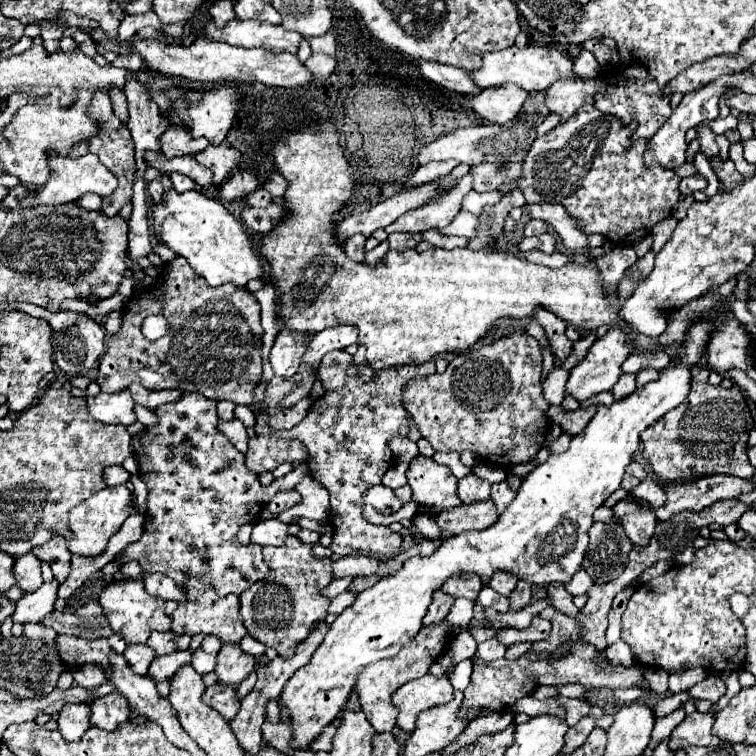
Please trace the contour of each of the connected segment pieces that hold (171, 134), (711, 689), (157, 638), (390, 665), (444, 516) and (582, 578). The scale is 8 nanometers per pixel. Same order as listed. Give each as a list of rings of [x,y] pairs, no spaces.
[[[172,125],[166,129],[166,133],[162,133],[160,137],[160,145],[162,145],[162,153],[166,157],[176,157],[176,155],[192,155],[198,151],[204,151],[210,141],[204,137],[190,137],[190,129],[186,125]]]
[[[710,675],[702,683],[696,683],[694,687],[690,687],[686,693],[690,695],[690,699],[708,699],[708,701],[716,703],[726,693],[726,685],[720,677]]]
[[[164,631],[164,633],[152,633],[150,635],[150,639],[148,639],[148,643],[152,645],[152,649],[156,651],[156,655],[164,655],[164,653],[170,653],[170,651],[174,651],[176,649],[176,643],[174,643],[174,639],[176,639],[178,635],[174,633],[174,631]]]
[[[446,621],[424,625],[420,629],[420,633],[410,641],[410,645],[402,647],[398,655],[394,655],[394,657],[390,657],[386,661],[378,661],[374,665],[368,665],[368,667],[362,669],[362,673],[358,673],[354,689],[358,693],[362,711],[366,713],[366,719],[372,723],[372,727],[378,733],[388,733],[396,725],[396,715],[398,715],[396,711],[398,709],[394,709],[394,705],[390,701],[390,695],[400,685],[408,683],[410,679],[418,679],[418,677],[426,675],[428,669],[430,669],[430,665],[436,661],[436,657],[446,651],[448,643],[450,643],[450,635],[448,635],[448,623]]]
[[[492,501],[474,503],[474,505],[460,505],[450,511],[442,511],[436,517],[436,523],[442,531],[448,531],[450,535],[464,533],[470,529],[486,529],[498,519],[498,513],[494,509]]]
[[[582,569],[582,571],[578,571],[578,573],[572,577],[570,583],[566,583],[566,589],[568,589],[572,595],[584,595],[592,585],[594,585],[592,577]]]

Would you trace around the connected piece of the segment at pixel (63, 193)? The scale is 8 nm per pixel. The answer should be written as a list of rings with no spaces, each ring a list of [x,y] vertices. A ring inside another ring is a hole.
[[[88,153],[84,157],[78,157],[78,159],[72,159],[72,157],[50,157],[50,167],[52,167],[50,181],[42,189],[38,189],[34,195],[30,195],[26,199],[28,205],[62,205],[62,203],[76,201],[86,193],[98,193],[100,197],[108,197],[118,187],[118,179],[114,177],[114,173],[110,173],[100,163],[98,155],[94,155],[94,153]]]

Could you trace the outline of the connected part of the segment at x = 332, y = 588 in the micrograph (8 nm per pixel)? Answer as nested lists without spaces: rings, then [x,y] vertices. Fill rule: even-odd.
[[[352,577],[352,579],[334,579],[334,581],[326,587],[328,597],[330,597],[330,599],[334,599],[338,593],[346,591],[346,589],[350,587],[350,583],[352,583],[352,581],[356,581],[356,577]]]

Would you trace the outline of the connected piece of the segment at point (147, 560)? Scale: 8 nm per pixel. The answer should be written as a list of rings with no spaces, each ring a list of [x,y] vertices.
[[[182,393],[180,401],[176,403],[170,403],[170,405],[162,405],[156,409],[156,415],[158,415],[158,425],[156,427],[146,427],[142,433],[134,435],[132,441],[134,441],[134,455],[138,459],[138,467],[140,467],[140,479],[148,485],[148,509],[146,509],[146,523],[144,523],[144,533],[142,533],[142,539],[128,545],[124,551],[120,551],[116,555],[116,561],[118,563],[130,563],[130,561],[138,561],[140,567],[148,573],[166,573],[168,577],[172,577],[174,581],[178,581],[178,587],[184,587],[184,575],[190,575],[190,577],[198,577],[206,583],[212,583],[216,587],[216,593],[218,595],[228,595],[228,593],[234,593],[234,595],[240,595],[244,589],[248,589],[254,581],[262,579],[268,571],[268,565],[262,557],[262,547],[256,545],[256,543],[250,543],[250,545],[240,545],[238,541],[238,531],[242,525],[250,525],[250,523],[256,523],[260,519],[260,513],[262,509],[270,503],[270,499],[278,493],[278,491],[290,491],[290,489],[296,489],[296,485],[302,481],[302,477],[308,473],[308,469],[304,465],[300,467],[294,467],[294,471],[290,471],[288,475],[280,477],[280,479],[274,479],[268,487],[262,485],[258,481],[258,475],[250,473],[250,469],[246,469],[244,465],[244,455],[234,449],[234,445],[230,445],[230,441],[226,441],[226,437],[222,437],[222,433],[218,433],[218,417],[216,417],[216,401],[210,401],[208,397],[202,397],[202,393]]]

